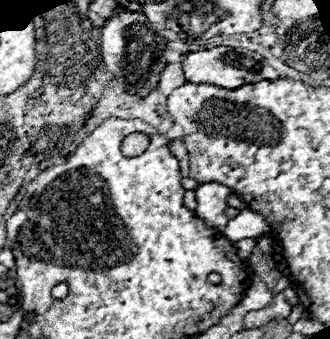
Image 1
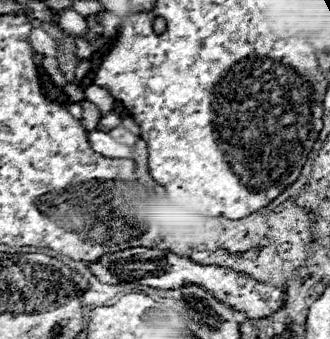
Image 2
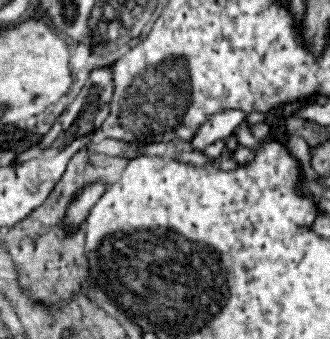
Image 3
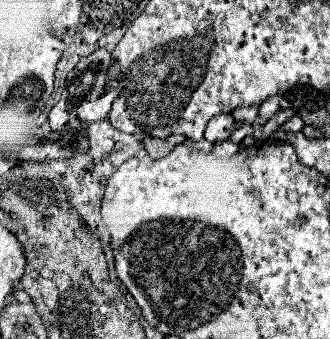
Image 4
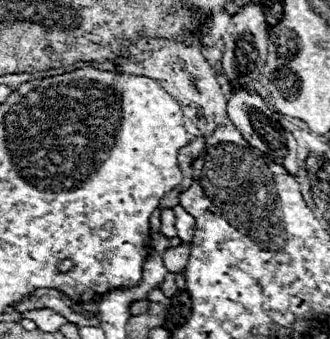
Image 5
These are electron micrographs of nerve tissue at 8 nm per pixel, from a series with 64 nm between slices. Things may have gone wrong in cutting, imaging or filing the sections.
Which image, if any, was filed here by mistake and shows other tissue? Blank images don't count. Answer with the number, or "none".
none

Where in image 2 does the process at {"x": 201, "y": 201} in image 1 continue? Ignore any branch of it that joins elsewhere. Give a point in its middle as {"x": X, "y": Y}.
{"x": 101, "y": 140}

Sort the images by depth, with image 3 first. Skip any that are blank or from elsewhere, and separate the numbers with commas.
3, 2, 5, 4, 1

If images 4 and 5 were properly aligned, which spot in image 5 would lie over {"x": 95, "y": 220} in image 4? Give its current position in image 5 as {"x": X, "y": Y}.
{"x": 142, "y": 71}

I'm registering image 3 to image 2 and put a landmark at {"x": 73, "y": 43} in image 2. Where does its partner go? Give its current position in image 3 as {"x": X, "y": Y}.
{"x": 319, "y": 143}

